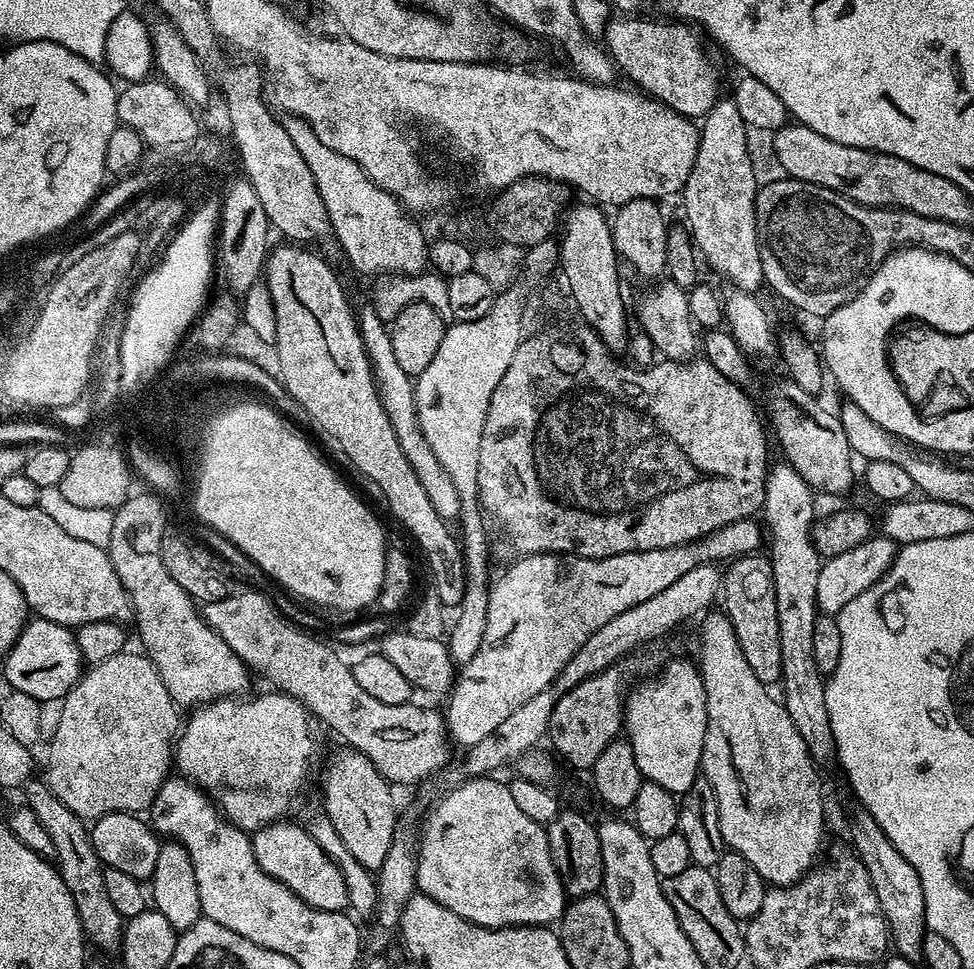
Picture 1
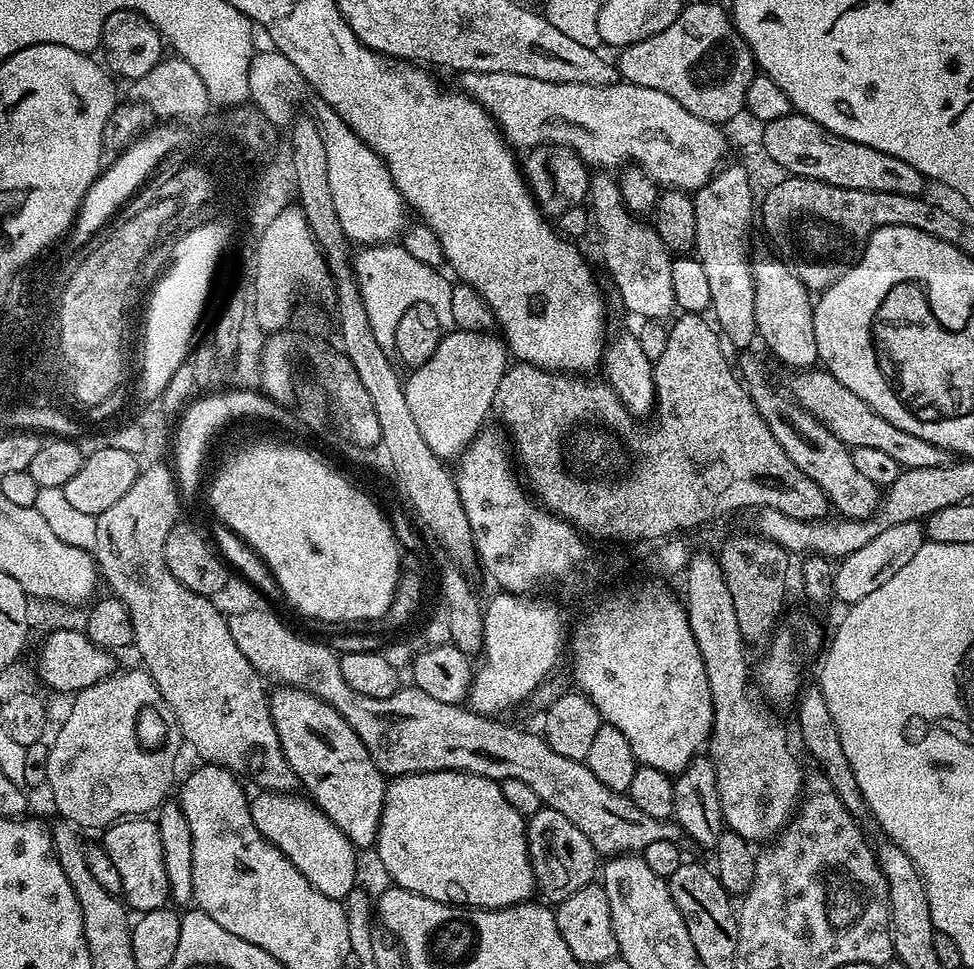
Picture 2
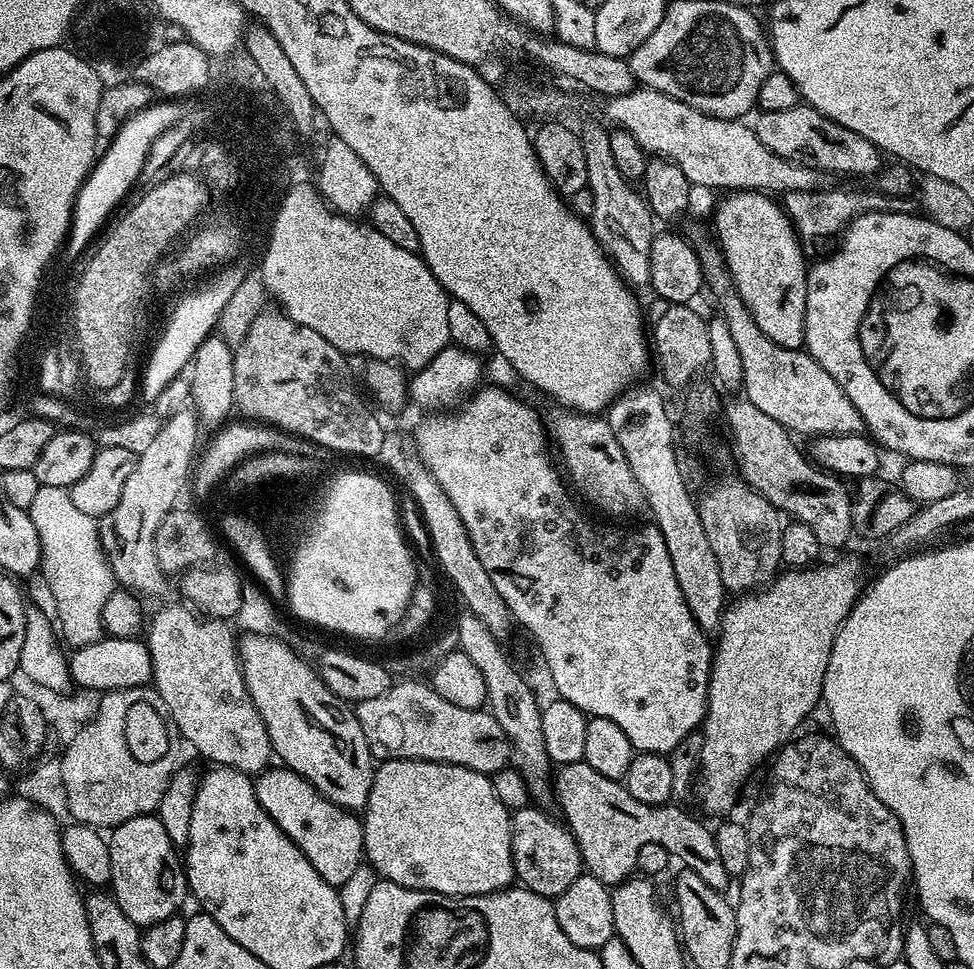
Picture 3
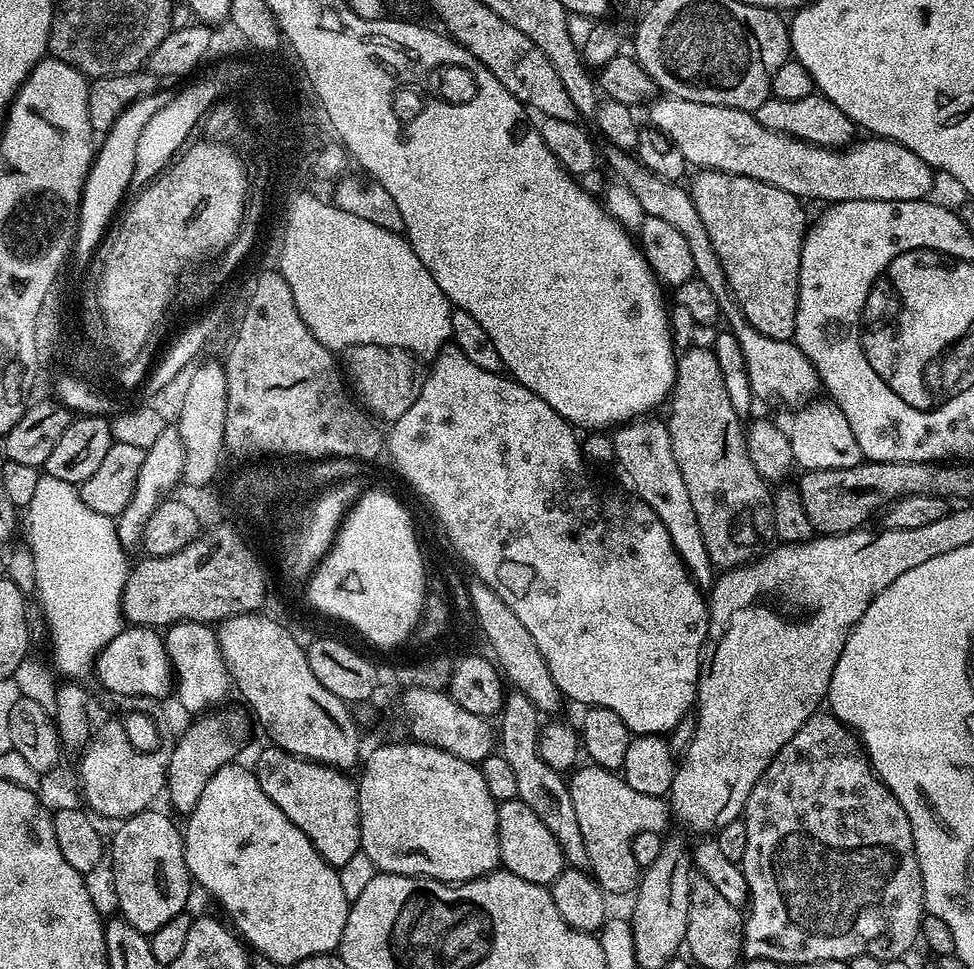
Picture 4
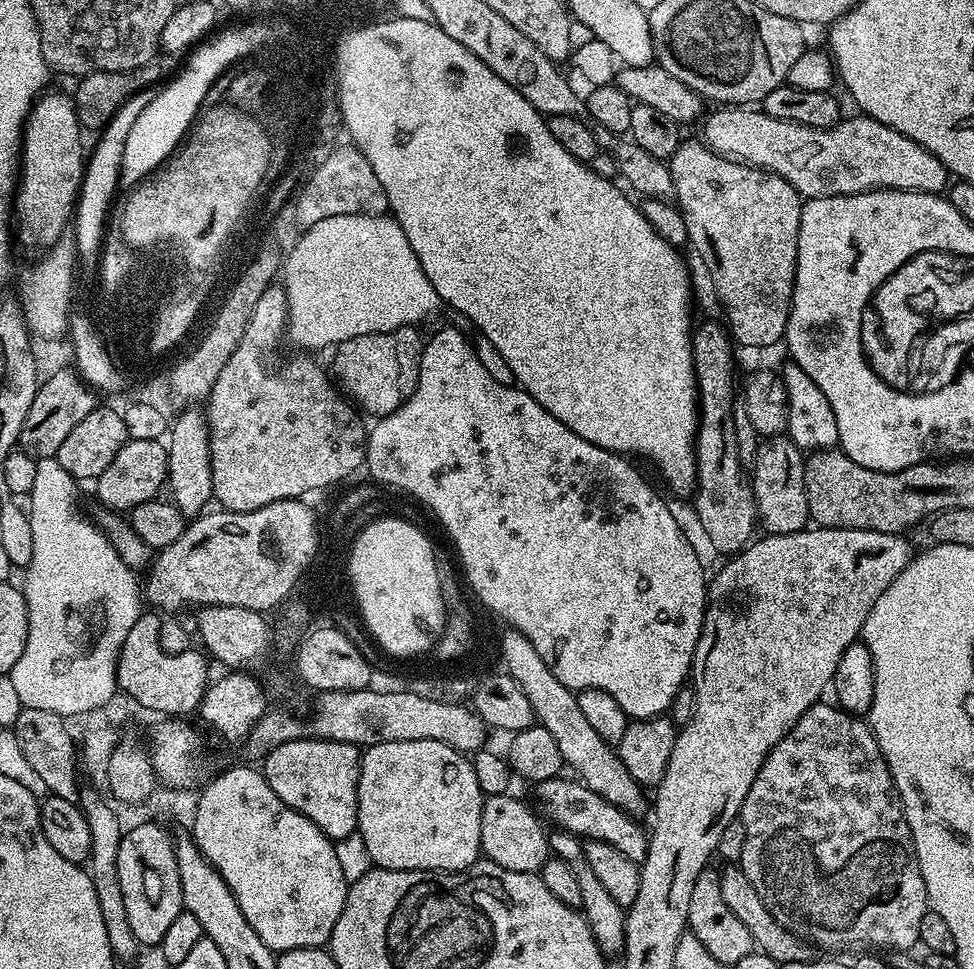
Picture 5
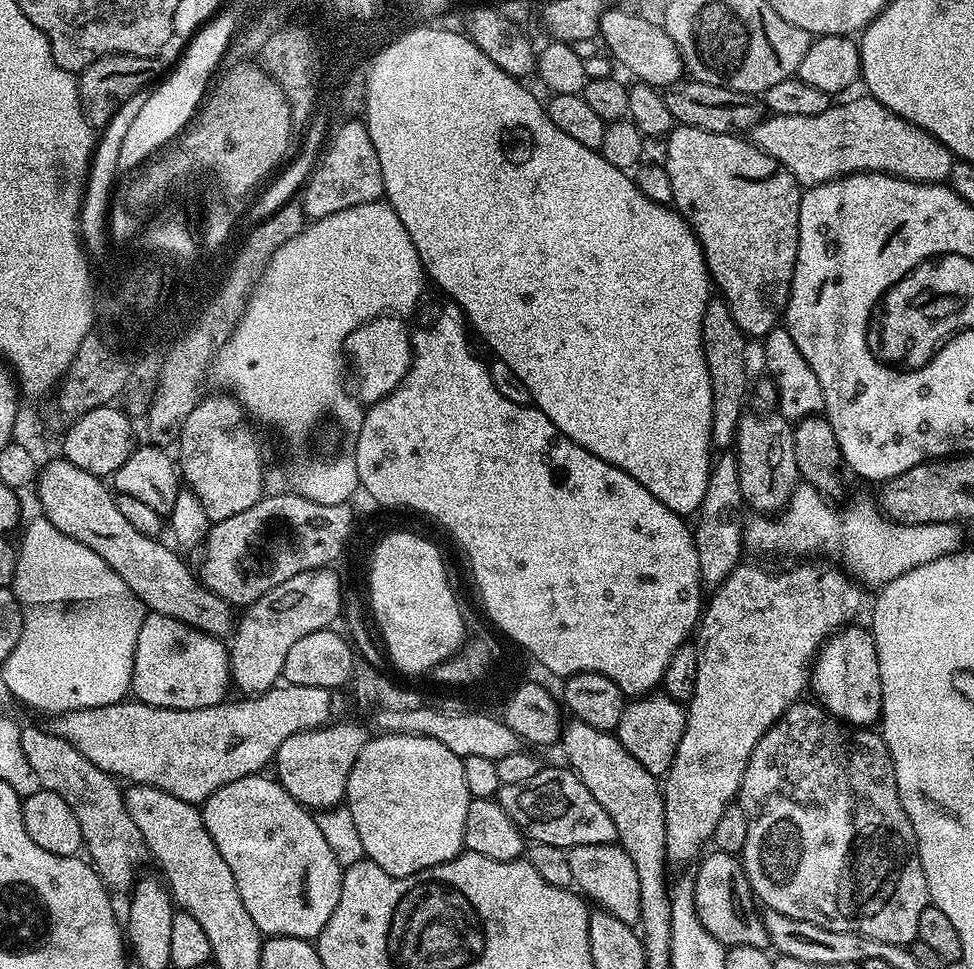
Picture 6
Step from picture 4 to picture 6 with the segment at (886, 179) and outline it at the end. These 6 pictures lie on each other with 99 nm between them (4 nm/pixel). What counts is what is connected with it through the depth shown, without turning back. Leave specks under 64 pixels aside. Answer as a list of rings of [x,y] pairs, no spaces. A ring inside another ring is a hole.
[[[861,94],[857,100],[848,100],[845,104],[833,103],[832,107],[822,110],[822,114],[786,114],[777,116],[768,114],[751,129],[750,139],[757,148],[761,148],[770,158],[782,162],[790,174],[801,186],[825,184],[837,180],[840,176],[849,176],[851,172],[887,172],[903,180],[916,180],[919,184],[939,184],[947,181],[954,163],[952,152],[938,138],[926,130],[898,118],[886,106],[882,106],[870,95]]]

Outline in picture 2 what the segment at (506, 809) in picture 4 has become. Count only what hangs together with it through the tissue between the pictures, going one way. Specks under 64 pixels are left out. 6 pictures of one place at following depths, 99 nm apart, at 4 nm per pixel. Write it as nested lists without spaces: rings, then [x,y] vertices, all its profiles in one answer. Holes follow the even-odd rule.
[[[542,806],[534,815],[527,817],[526,827],[528,829],[528,853],[534,870],[536,886],[539,895],[545,896],[541,896],[545,901],[559,902],[570,898],[570,894],[574,894],[574,890],[582,890],[587,884],[591,884],[597,879],[597,850],[590,842],[590,838],[586,838],[586,834],[582,834],[582,830],[578,830],[578,826],[574,826],[574,822],[570,822],[570,818],[566,818],[566,814],[558,814],[558,810]]]

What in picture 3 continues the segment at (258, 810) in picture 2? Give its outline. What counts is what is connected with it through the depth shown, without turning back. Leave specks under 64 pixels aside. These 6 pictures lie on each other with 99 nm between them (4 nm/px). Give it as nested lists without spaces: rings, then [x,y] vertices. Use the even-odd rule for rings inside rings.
[[[283,766],[267,767],[255,777],[254,783],[256,797],[262,810],[266,810],[266,814],[270,814],[270,818],[274,818],[276,825],[295,842],[298,850],[302,850],[302,854],[306,854],[310,866],[314,866],[314,870],[318,870],[318,874],[327,884],[339,886],[354,875],[354,870],[358,870],[365,859],[364,826],[361,817],[355,811],[339,808],[334,802],[327,800],[306,778],[302,778],[294,770]]]

